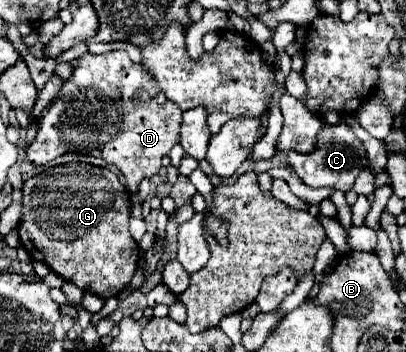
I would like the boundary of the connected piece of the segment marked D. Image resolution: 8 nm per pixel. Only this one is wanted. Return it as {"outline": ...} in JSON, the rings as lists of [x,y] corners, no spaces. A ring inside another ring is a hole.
{"outline":[[[109,51],[101,55],[85,53],[77,57],[71,65],[73,65],[71,77],[63,83],[59,91],[59,95],[63,97],[53,99],[41,113],[39,133],[31,143],[31,147],[27,149],[27,159],[33,165],[47,165],[59,155],[73,151],[101,157],[107,163],[113,163],[121,171],[129,193],[139,191],[139,183],[159,173],[163,155],[167,155],[169,149],[179,141],[179,125],[183,111],[179,109],[179,105],[175,105],[165,97],[155,77],[151,77],[151,73],[143,69],[143,65],[133,63],[125,51]]]}

